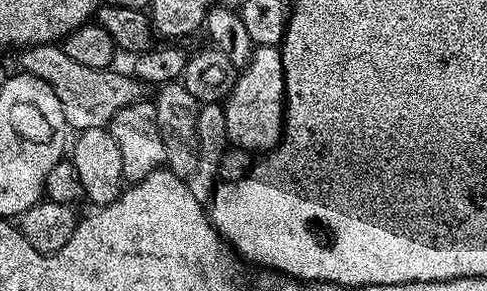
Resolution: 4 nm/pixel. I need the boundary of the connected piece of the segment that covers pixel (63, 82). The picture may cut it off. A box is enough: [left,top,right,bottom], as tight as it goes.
[20,42,134,131]

